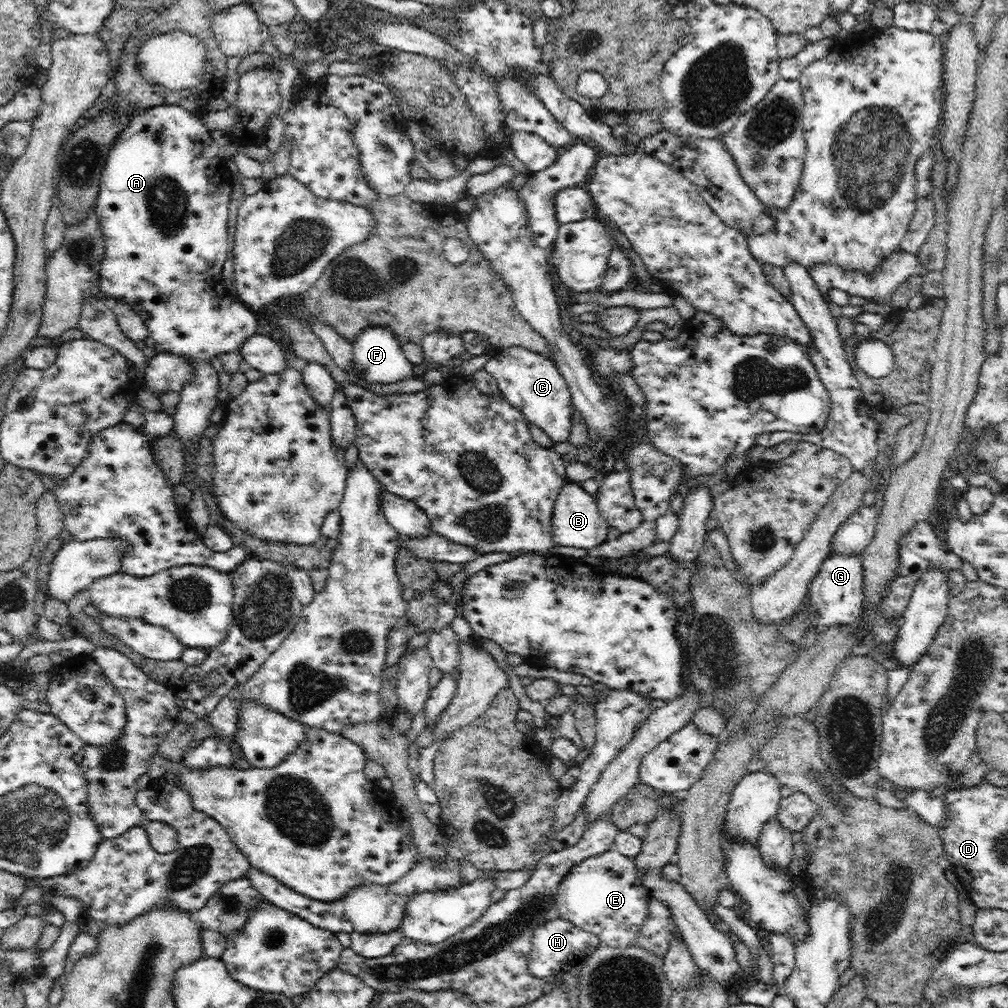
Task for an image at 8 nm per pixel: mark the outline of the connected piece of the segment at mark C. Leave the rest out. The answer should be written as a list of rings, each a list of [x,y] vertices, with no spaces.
[[[498,347],[492,350],[492,357],[483,370],[497,380],[504,398],[522,411],[527,420],[542,429],[553,442],[564,442],[572,429],[572,406],[566,380],[550,360],[536,352],[521,347]]]

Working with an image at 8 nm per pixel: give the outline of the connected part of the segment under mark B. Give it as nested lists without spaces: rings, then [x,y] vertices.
[[[566,482],[558,493],[552,517],[554,542],[559,546],[594,548],[606,541],[608,521],[601,515],[595,495],[586,492],[579,483]]]

